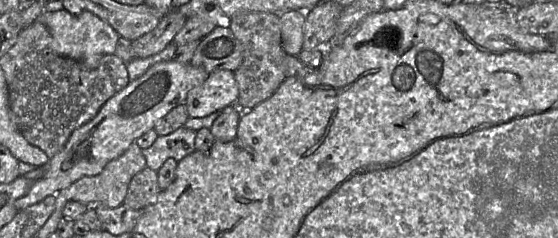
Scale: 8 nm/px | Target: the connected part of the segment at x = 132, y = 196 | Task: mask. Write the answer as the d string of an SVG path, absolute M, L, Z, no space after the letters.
M145 167L131 179L122 205L133 210L143 210L156 201L160 192L157 172Z

